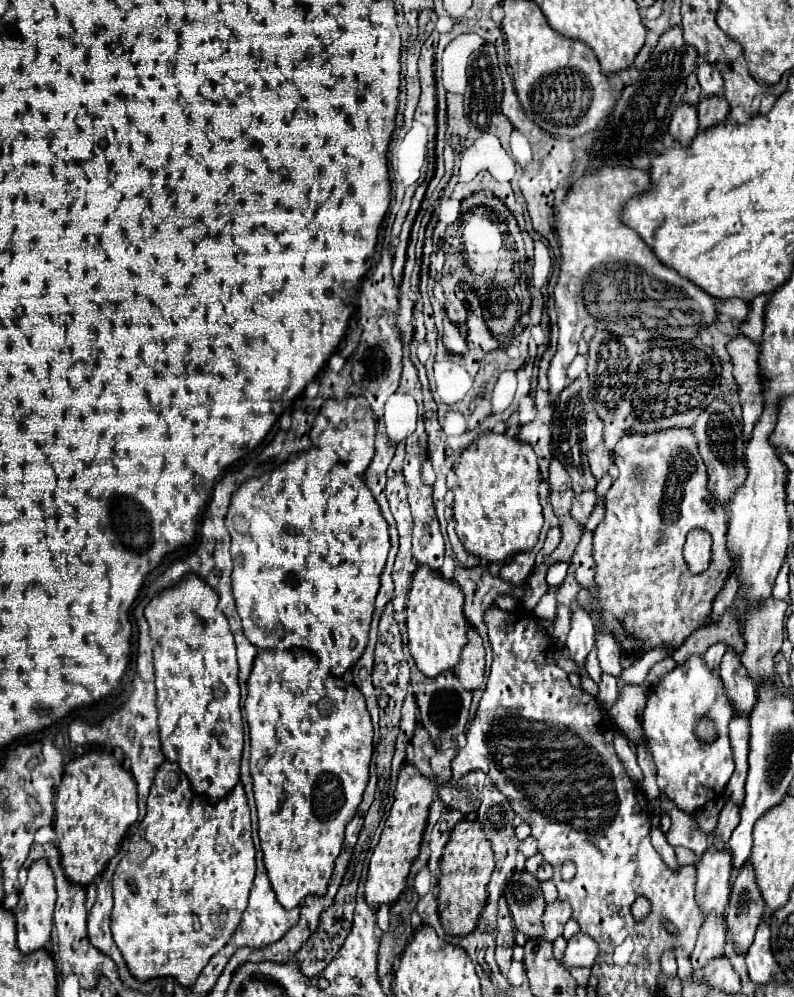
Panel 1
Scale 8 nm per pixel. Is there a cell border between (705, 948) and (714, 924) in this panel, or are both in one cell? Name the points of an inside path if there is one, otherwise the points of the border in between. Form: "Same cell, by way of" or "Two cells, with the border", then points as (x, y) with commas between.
Same cell, by way of (711, 939)

